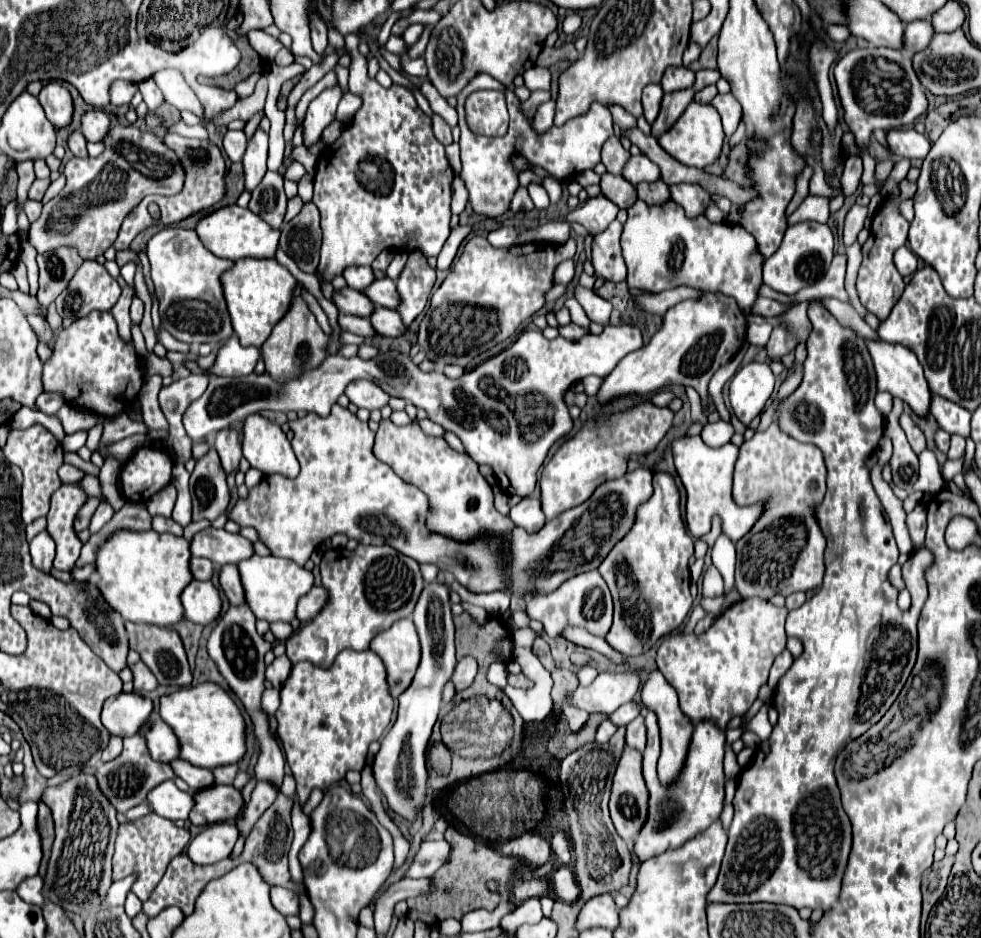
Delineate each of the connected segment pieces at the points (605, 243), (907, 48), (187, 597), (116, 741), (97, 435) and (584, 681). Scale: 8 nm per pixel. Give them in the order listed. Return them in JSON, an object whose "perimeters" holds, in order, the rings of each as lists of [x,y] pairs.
{"perimeters":[[[[613,221],[603,233],[593,237],[591,243],[591,261],[595,267],[595,275],[581,275],[579,284],[583,287],[593,289],[597,279],[607,279],[613,283],[625,281],[627,267],[621,259],[621,247],[619,247],[619,237],[621,237],[623,225],[619,221]]],[[[913,21],[905,25],[903,31],[903,51],[913,55],[929,45],[929,39],[933,37],[933,27],[929,27],[929,21]]],[[[191,581],[181,593],[181,605],[187,621],[209,625],[221,611],[219,591],[211,581]]],[[[111,737],[111,739],[109,739],[107,749],[103,751],[103,761],[115,759],[119,753],[121,753],[121,737]]],[[[99,417],[99,423],[97,423],[93,429],[89,429],[89,435],[87,435],[85,447],[87,447],[91,453],[97,451],[97,445],[99,445],[99,439],[101,439],[101,431],[103,431],[103,423],[101,423],[101,421],[103,421],[103,419]]],[[[583,665],[577,669],[577,679],[579,679],[579,685],[589,685],[595,677],[597,677],[597,669],[591,667],[591,665]]]]}

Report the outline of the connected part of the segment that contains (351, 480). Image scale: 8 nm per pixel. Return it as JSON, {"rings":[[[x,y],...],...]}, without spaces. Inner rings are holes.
{"rings":[[[333,405],[327,417],[319,417],[315,413],[307,413],[291,423],[295,433],[291,445],[295,457],[301,465],[301,471],[295,479],[285,479],[281,475],[267,475],[249,489],[245,499],[237,499],[237,503],[227,511],[227,519],[235,521],[239,527],[253,527],[261,539],[261,543],[275,557],[293,559],[297,565],[305,565],[311,553],[329,537],[343,533],[349,539],[361,541],[365,545],[387,545],[395,547],[399,553],[415,559],[417,563],[433,563],[453,573],[453,577],[463,583],[465,589],[473,593],[487,591],[503,591],[501,583],[497,583],[497,571],[493,571],[493,559],[481,551],[481,547],[465,547],[465,543],[453,543],[441,535],[433,535],[425,531],[425,521],[429,511],[427,496],[417,487],[409,487],[409,483],[401,481],[385,463],[377,461],[373,455],[373,439],[375,435],[367,425],[363,425],[357,415],[341,405]]]}

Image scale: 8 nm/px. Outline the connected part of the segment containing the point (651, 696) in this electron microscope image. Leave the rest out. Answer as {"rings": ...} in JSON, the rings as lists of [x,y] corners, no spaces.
{"rings":[[[657,669],[645,673],[643,685],[641,685],[641,701],[649,711],[653,711],[657,715],[659,731],[661,731],[661,757],[659,757],[657,771],[659,771],[661,783],[671,783],[679,775],[681,763],[685,763],[685,751],[689,749],[689,739],[691,739],[691,733],[693,733],[693,725],[691,725],[689,719],[683,719],[675,689],[667,683],[667,679]]]}

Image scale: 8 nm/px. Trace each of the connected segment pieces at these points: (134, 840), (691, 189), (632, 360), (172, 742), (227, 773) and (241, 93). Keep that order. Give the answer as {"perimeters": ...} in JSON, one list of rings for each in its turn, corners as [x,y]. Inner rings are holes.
{"perimeters":[[[[145,815],[141,819],[121,823],[117,841],[115,841],[115,855],[113,855],[113,881],[119,881],[127,875],[137,875],[131,891],[141,899],[147,901],[149,895],[159,885],[161,877],[165,875],[165,869],[173,857],[183,853],[187,843],[191,840],[190,832],[185,827],[177,827],[173,821],[163,819],[159,815]]],[[[677,183],[669,185],[671,199],[679,203],[687,215],[701,215],[705,207],[711,203],[709,191],[699,183]]],[[[703,293],[699,299],[683,299],[665,313],[663,325],[651,341],[635,353],[625,355],[609,377],[605,377],[599,389],[599,401],[607,403],[609,399],[627,393],[649,395],[663,385],[681,383],[693,387],[701,395],[701,403],[707,405],[707,383],[711,375],[739,351],[745,329],[747,319],[733,297]]],[[[155,719],[145,729],[145,743],[147,751],[155,761],[169,763],[169,759],[177,759],[177,737],[173,735],[173,729],[161,721]]],[[[221,765],[221,767],[215,767],[211,769],[213,777],[215,777],[215,783],[223,783],[223,785],[229,785],[233,783],[233,777],[237,773],[237,765]]],[[[253,73],[253,75],[249,75],[247,79],[243,79],[237,87],[235,87],[235,93],[237,93],[237,97],[239,99],[245,99],[245,97],[249,97],[251,93],[253,93],[253,89],[255,89],[255,83],[259,81],[259,77],[261,77],[263,73]]]]}

